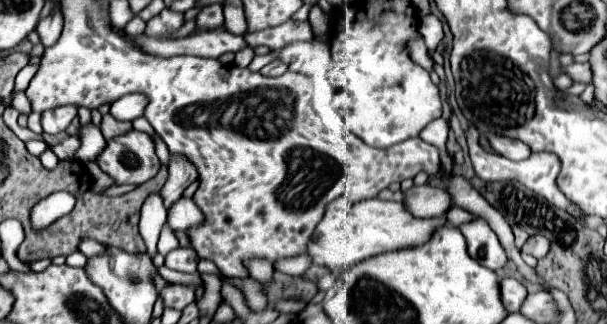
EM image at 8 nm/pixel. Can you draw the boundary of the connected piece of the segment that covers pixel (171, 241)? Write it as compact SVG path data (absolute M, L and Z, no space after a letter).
M166 224L164 226L164 230L162 230L162 234L160 234L160 240L158 240L158 252L162 254L162 256L166 256L170 250L174 250L174 248L178 248L178 238L174 236L174 232L170 230L170 226Z

